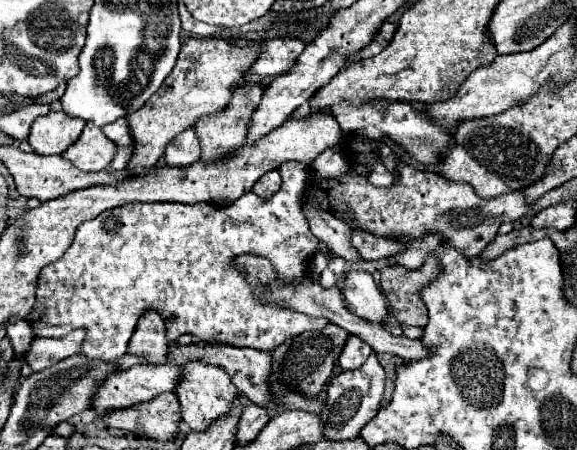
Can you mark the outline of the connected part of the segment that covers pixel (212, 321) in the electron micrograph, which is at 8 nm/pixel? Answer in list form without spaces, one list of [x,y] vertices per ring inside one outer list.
[[[288,162],[280,168],[282,188],[264,202],[254,192],[246,192],[230,206],[216,206],[208,202],[178,204],[178,202],[152,202],[152,204],[128,204],[102,212],[94,220],[82,222],[76,230],[72,246],[56,262],[50,262],[38,274],[36,306],[26,322],[34,328],[36,337],[60,337],[70,330],[84,328],[86,340],[82,354],[88,358],[102,358],[116,364],[126,354],[128,340],[134,334],[136,322],[144,310],[158,310],[166,324],[168,340],[178,340],[182,334],[192,334],[194,340],[214,340],[234,346],[246,346],[256,350],[272,350],[292,336],[306,330],[322,330],[328,322],[322,318],[310,318],[294,310],[284,310],[272,304],[262,304],[254,294],[256,288],[242,280],[230,264],[240,254],[266,256],[278,276],[286,282],[302,280],[308,270],[308,260],[316,252],[316,236],[310,232],[300,208],[300,194],[304,192],[310,166]]]

